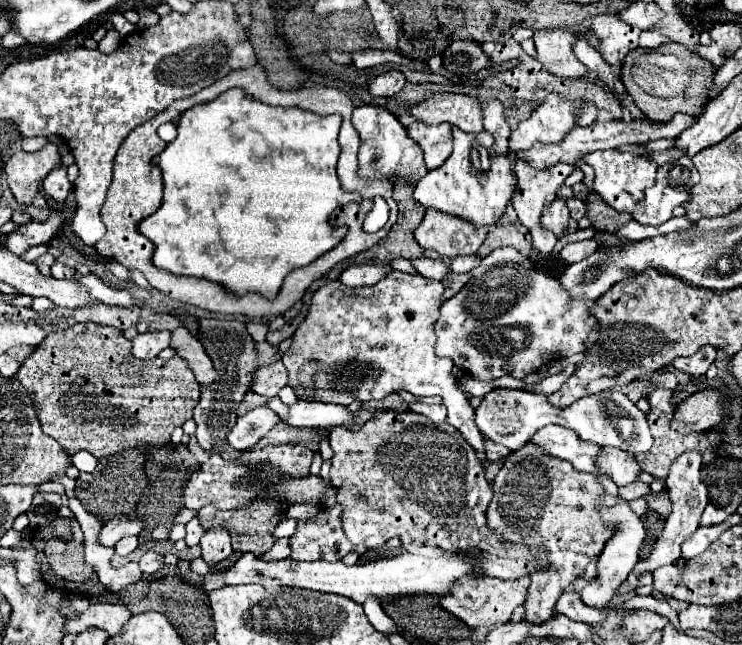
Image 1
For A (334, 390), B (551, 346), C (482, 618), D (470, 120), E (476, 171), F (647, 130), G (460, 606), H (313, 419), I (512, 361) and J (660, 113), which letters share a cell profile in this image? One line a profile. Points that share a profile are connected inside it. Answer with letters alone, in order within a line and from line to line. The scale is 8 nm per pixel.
A
B I
C G
D
E
F
H
J

